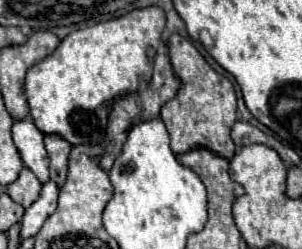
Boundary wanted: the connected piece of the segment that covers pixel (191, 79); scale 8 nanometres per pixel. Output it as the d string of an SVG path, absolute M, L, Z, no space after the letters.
M172 35L168 41L168 53L172 59L174 73L182 79L178 95L162 107L162 121L170 133L170 145L176 155L192 149L208 149L218 157L232 159L236 145L230 139L232 125L236 123L236 93L234 85L220 73L216 73L198 49L184 37Z

